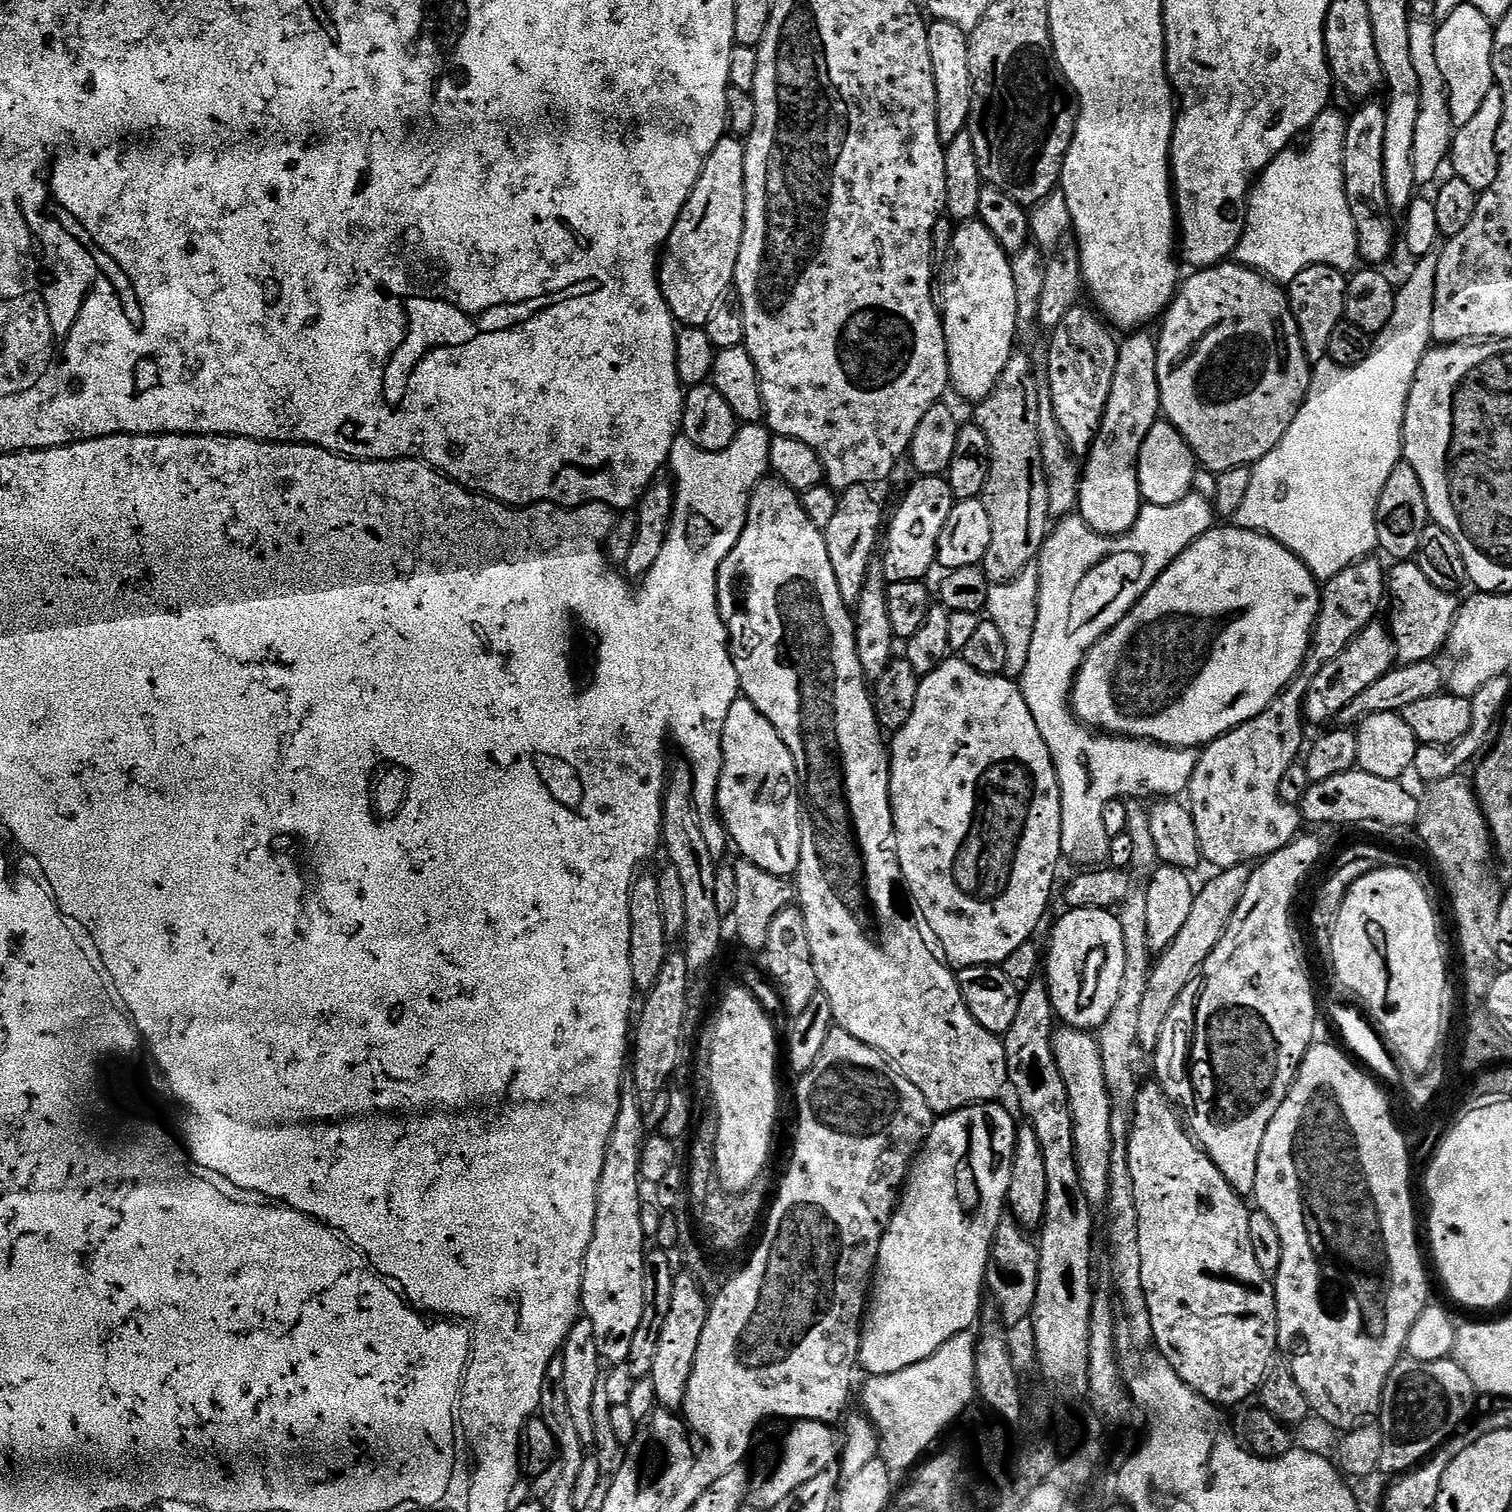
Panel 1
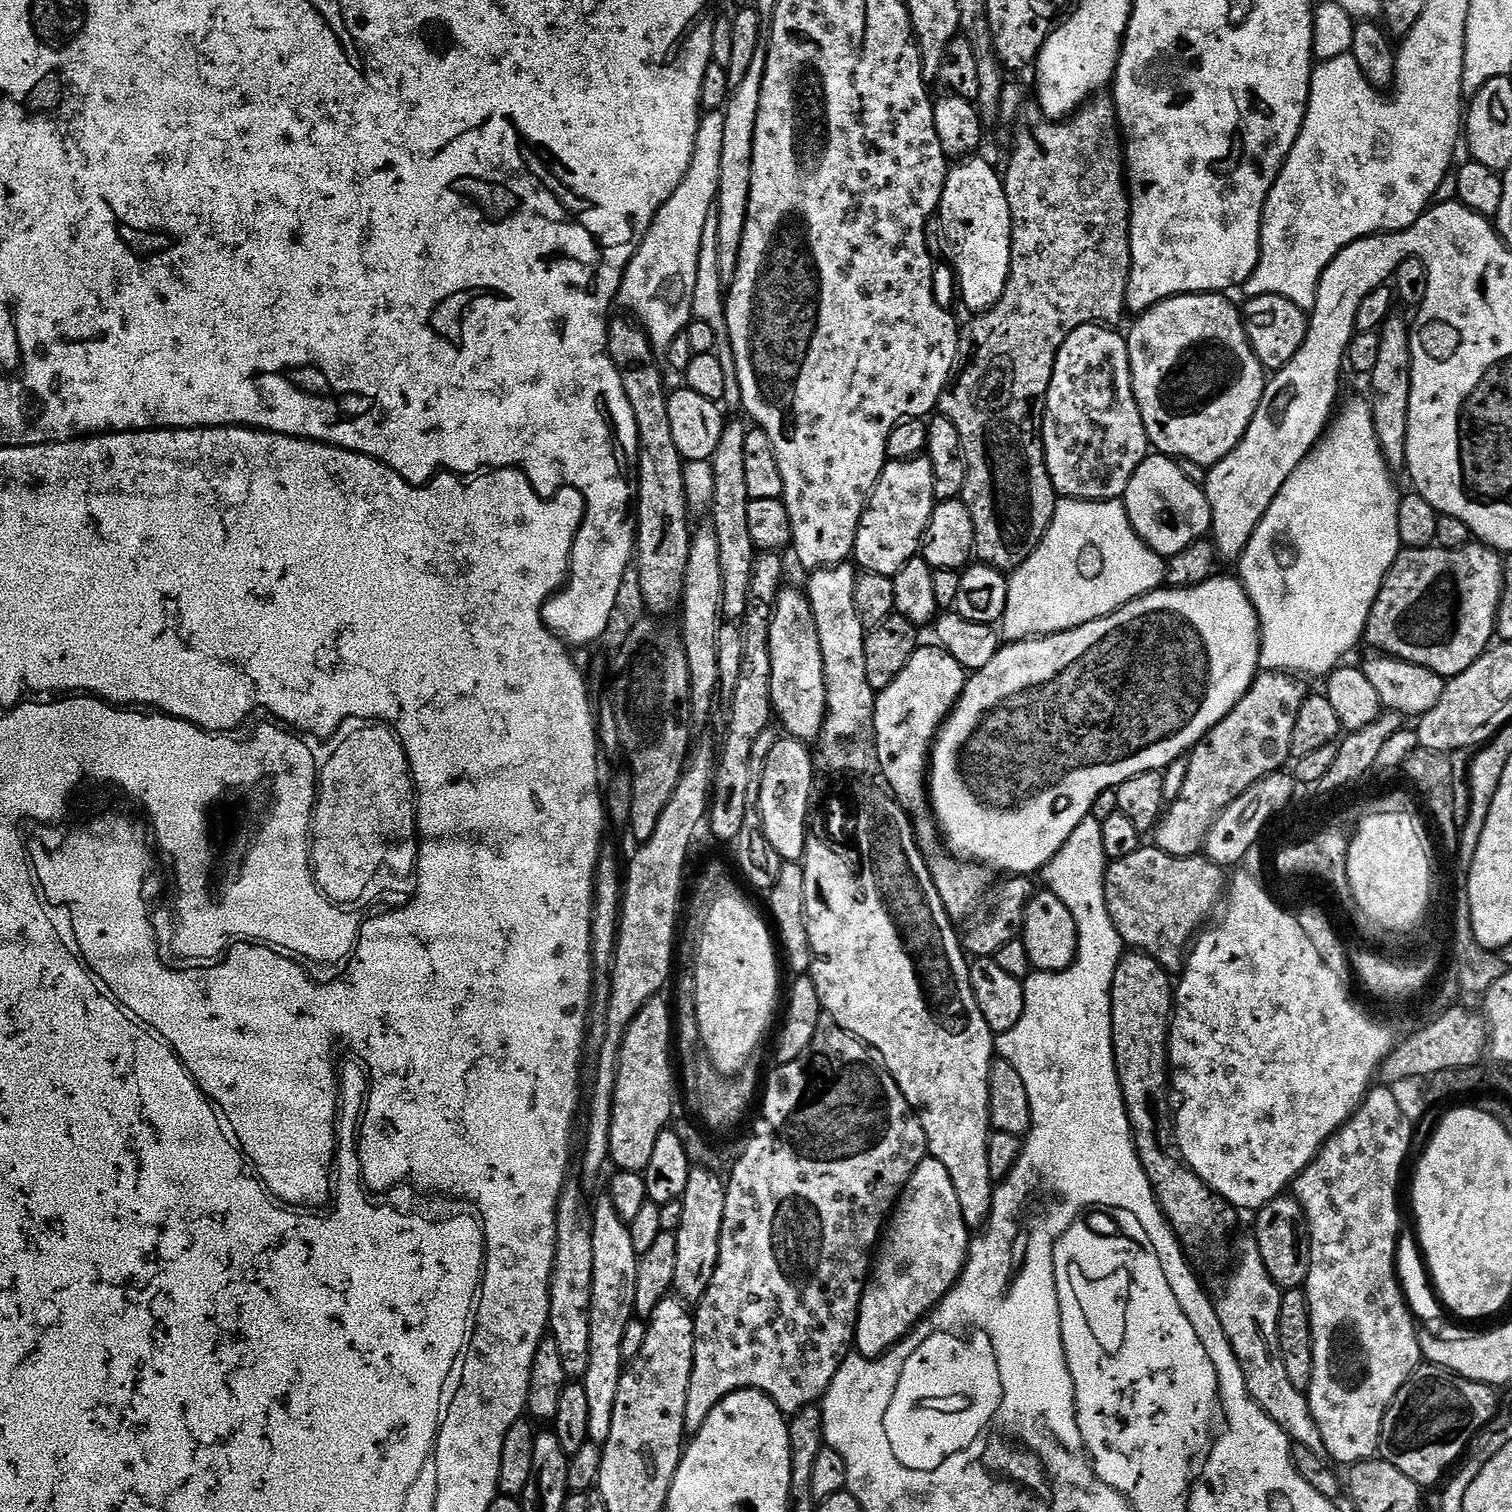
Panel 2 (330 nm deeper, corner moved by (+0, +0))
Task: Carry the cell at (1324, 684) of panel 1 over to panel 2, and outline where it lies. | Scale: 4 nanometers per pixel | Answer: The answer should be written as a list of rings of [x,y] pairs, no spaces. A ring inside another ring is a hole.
[[[1469,542],[1463,548],[1443,548],[1439,546],[1431,548],[1404,548],[1400,555],[1397,556],[1394,566],[1388,572],[1387,578],[1384,579],[1384,587],[1381,588],[1378,598],[1374,602],[1372,613],[1368,615],[1366,640],[1369,640],[1372,644],[1377,644],[1380,647],[1377,649],[1383,650],[1387,655],[1396,656],[1399,660],[1405,660],[1423,668],[1429,668],[1431,672],[1436,672],[1445,678],[1451,678],[1462,674],[1462,670],[1474,666],[1474,662],[1478,662],[1478,658],[1488,651],[1496,636],[1496,615],[1500,610],[1500,600],[1503,597],[1504,560],[1501,553],[1494,548],[1488,547],[1487,544]]]

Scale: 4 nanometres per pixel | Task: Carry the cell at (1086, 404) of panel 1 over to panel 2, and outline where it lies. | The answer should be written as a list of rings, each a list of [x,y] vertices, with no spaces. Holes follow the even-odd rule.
[[[1099,322],[1083,324],[1078,330],[1071,332],[1066,342],[1060,347],[1060,353],[1056,355],[1056,365],[1052,371],[1052,381],[1048,387],[1048,394],[1042,401],[1042,435],[1044,437],[1044,457],[1048,463],[1048,473],[1052,479],[1052,485],[1056,488],[1057,497],[1070,500],[1120,500],[1124,491],[1130,486],[1130,478],[1134,478],[1134,470],[1149,455],[1150,445],[1146,426],[1142,422],[1142,414],[1138,410],[1138,402],[1132,385],[1132,367],[1130,366],[1129,343],[1123,335],[1116,333],[1117,329],[1105,326]]]

